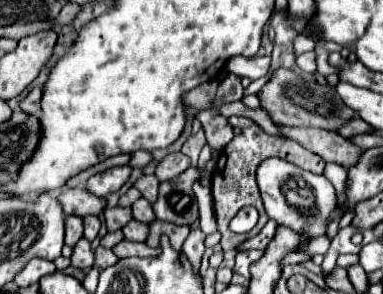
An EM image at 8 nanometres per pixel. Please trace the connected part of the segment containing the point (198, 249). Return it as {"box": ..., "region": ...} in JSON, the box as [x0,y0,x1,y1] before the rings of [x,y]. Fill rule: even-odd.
{"box":[182,226,204,272],"region":[[[194,226],[182,246],[182,252],[188,256],[188,260],[192,262],[194,266],[194,272],[198,272],[200,268],[200,260],[202,260],[202,254],[204,254],[204,232],[200,230],[200,226]]]}

